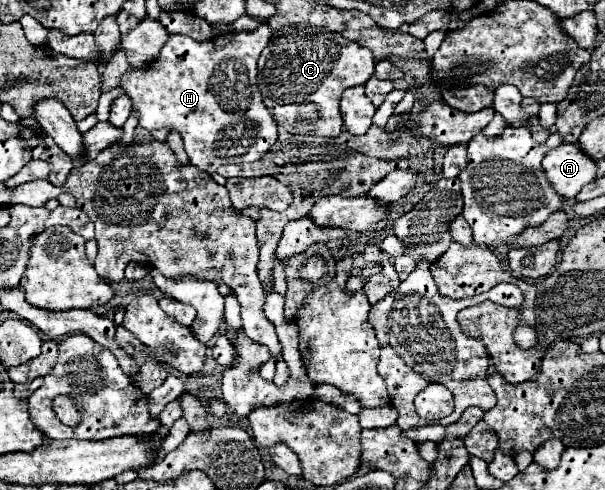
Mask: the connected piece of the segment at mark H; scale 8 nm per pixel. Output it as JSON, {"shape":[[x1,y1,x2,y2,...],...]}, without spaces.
{"shape":[[261,24,255,32,231,32,215,36,205,42,197,42,189,36,171,36,161,48,161,56,143,68,129,68,119,84,133,100,133,114,139,118,139,126,147,130,169,128,177,130,185,142,189,162,203,172,213,174,221,164,245,164,259,160,277,142,277,122,269,108,263,104,263,96,257,88,257,58,269,44,271,28]]}

